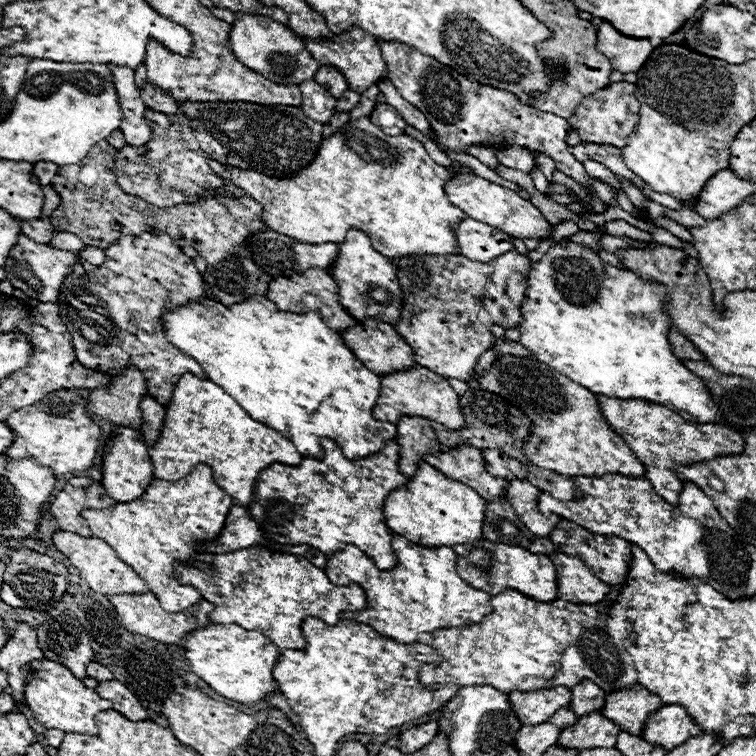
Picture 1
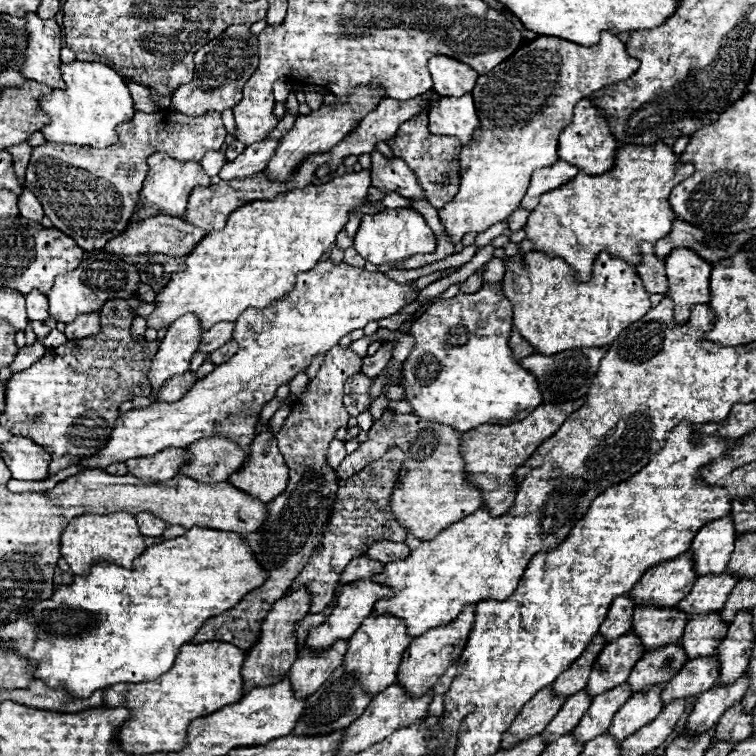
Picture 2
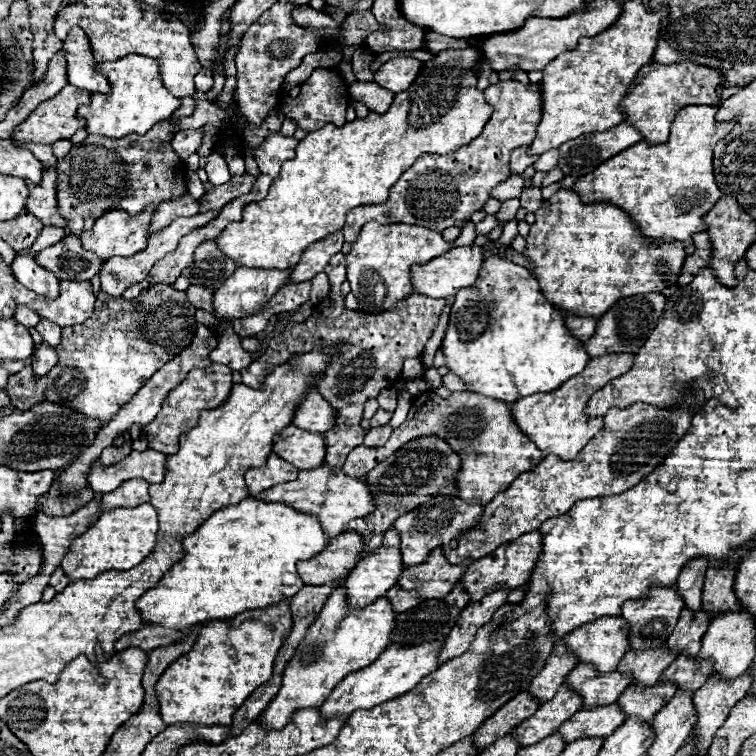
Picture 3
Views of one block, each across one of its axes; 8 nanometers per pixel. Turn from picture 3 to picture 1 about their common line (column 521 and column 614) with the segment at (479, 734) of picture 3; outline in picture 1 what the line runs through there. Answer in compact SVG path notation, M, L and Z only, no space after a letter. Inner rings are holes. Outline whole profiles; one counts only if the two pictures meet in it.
M642 686L626 688L624 692L608 694L602 706L602 716L618 724L624 732L640 736L644 720L650 712L660 708L660 700L654 694L648 694Z

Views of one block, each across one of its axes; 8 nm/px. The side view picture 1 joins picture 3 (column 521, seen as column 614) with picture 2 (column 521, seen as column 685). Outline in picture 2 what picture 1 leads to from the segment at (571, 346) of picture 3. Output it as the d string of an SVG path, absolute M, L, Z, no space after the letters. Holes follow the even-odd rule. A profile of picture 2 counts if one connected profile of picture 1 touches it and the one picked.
M496 282L494 286L488 286L484 284L478 292L474 294L456 294L454 298L448 298L448 300L438 300L434 302L410 328L410 334L416 338L416 348L412 350L412 354L406 358L404 362L404 370L402 370L402 388L406 390L406 400L412 404L414 408L414 414L424 418L424 420L436 420L440 424L448 424L452 428L456 428L458 432L468 432L472 428L478 428L482 424L500 424L502 420L522 420L524 416L528 416L528 412L532 412L534 408L538 408L542 404L542 392L538 388L538 382L536 382L536 376L522 370L520 368L520 362L514 360L514 356L510 356L510 346L508 346L508 338L510 338L510 332L512 332L512 304L510 300L504 296L502 292L502 286L500 282Z

